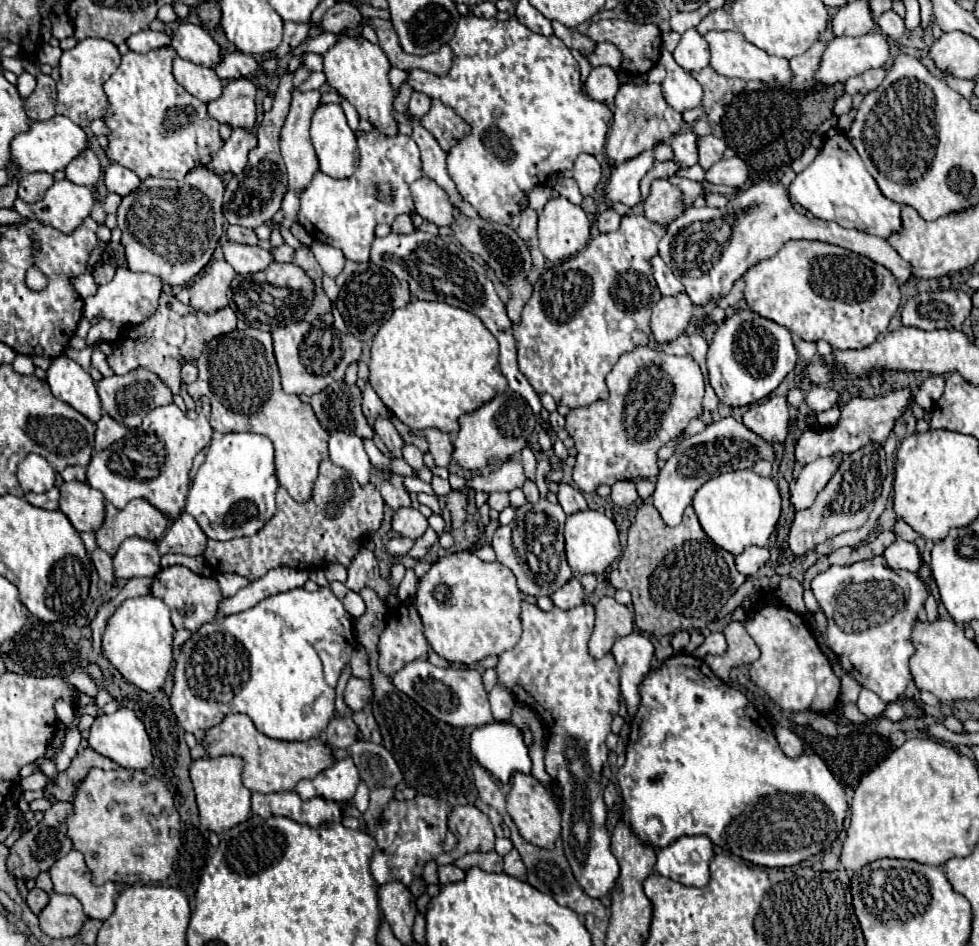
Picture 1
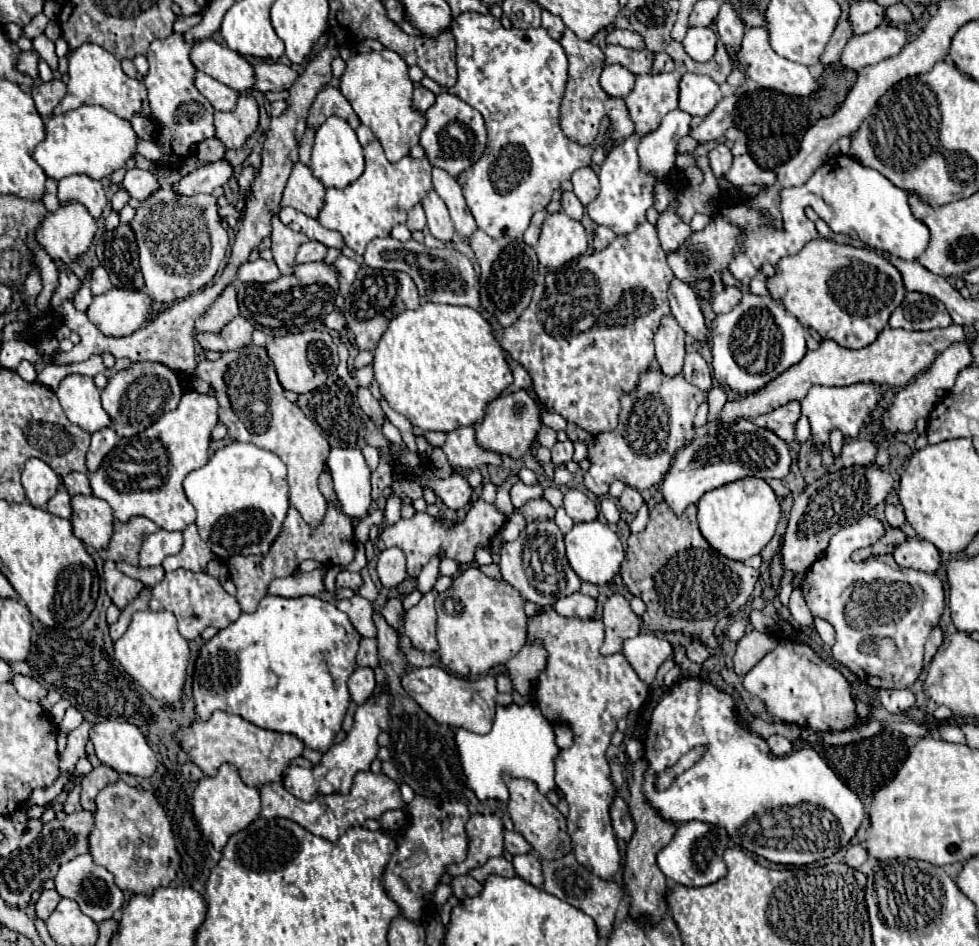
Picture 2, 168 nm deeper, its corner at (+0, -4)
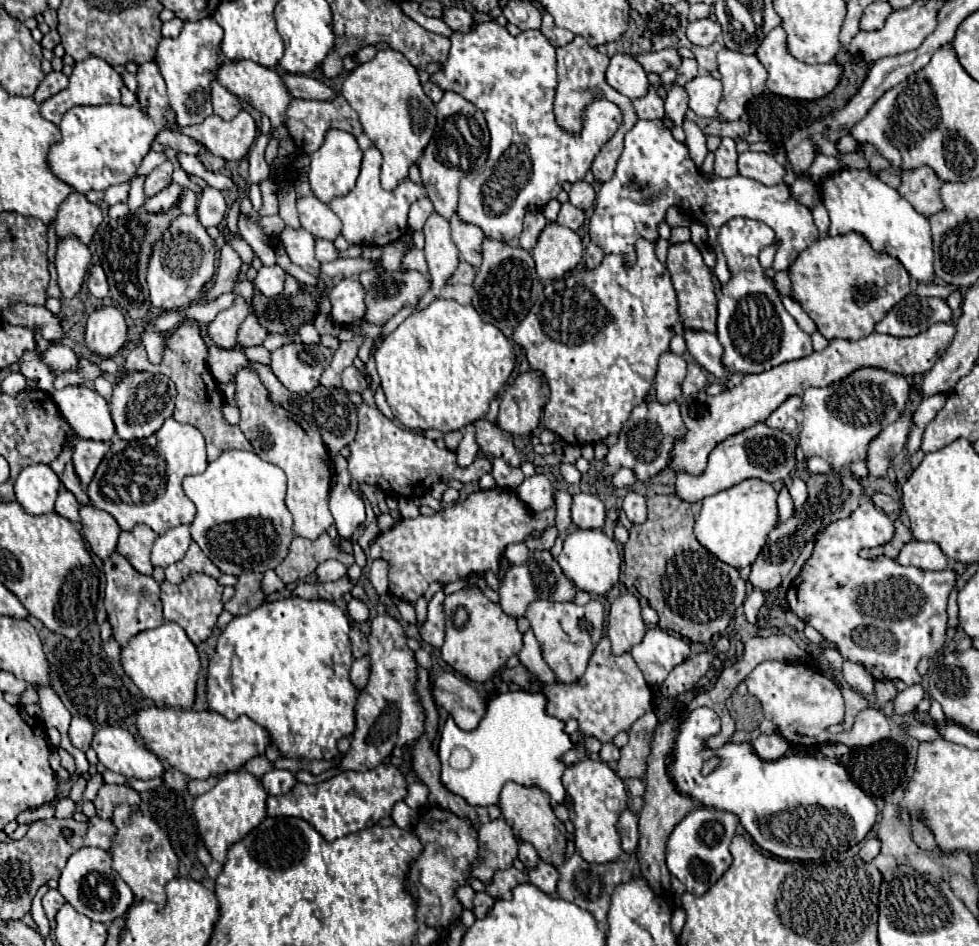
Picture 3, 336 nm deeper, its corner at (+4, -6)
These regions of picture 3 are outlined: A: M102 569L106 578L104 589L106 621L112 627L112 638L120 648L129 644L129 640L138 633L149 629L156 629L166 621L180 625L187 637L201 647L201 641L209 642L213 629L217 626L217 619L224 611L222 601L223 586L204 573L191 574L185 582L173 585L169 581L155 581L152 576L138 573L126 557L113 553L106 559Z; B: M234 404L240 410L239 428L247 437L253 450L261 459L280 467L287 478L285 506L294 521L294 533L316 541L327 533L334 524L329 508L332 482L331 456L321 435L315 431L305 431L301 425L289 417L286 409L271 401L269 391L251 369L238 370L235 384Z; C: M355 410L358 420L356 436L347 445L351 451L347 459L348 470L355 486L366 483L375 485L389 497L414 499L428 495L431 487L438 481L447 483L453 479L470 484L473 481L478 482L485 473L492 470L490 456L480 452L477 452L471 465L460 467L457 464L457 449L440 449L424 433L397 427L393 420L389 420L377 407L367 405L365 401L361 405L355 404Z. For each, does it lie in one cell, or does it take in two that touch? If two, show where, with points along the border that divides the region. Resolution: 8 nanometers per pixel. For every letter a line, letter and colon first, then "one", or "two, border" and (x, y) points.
A: two, border (162, 583), (159, 596), (163, 616), (166, 620)
B: one
C: one

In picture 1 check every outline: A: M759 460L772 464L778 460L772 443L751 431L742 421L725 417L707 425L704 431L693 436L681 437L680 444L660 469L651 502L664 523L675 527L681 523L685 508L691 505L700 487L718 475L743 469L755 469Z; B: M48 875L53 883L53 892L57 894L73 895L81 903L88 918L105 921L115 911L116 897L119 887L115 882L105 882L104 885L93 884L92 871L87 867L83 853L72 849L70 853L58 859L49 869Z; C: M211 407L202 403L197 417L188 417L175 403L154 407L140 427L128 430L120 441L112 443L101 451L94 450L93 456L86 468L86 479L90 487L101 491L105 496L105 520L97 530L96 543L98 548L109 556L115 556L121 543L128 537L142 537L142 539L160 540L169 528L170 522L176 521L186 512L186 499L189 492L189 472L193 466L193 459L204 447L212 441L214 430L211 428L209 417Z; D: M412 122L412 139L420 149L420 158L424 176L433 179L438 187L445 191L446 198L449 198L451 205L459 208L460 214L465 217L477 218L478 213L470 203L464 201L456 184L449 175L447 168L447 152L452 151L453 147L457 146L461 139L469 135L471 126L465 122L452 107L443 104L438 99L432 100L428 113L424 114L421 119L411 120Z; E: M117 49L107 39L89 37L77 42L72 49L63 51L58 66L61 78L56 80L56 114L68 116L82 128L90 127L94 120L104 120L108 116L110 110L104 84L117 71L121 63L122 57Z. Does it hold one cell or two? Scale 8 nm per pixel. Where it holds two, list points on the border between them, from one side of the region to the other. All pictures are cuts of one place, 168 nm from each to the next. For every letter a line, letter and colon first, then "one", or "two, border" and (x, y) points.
A: one
B: one
C: two, border (106, 502), (108, 501), (118, 508), (123, 508), (133, 498), (143, 498), (170, 521)
D: two, border (418, 119), (418, 122), (446, 152)
E: one

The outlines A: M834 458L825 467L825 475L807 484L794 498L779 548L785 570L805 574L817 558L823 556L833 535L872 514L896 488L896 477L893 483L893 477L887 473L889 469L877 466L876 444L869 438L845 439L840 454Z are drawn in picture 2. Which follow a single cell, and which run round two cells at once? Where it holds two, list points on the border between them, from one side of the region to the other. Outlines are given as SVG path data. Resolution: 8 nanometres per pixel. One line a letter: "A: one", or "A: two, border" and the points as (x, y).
A: two, border (875, 462), (870, 462), (867, 465), (844, 465), (825, 474)

